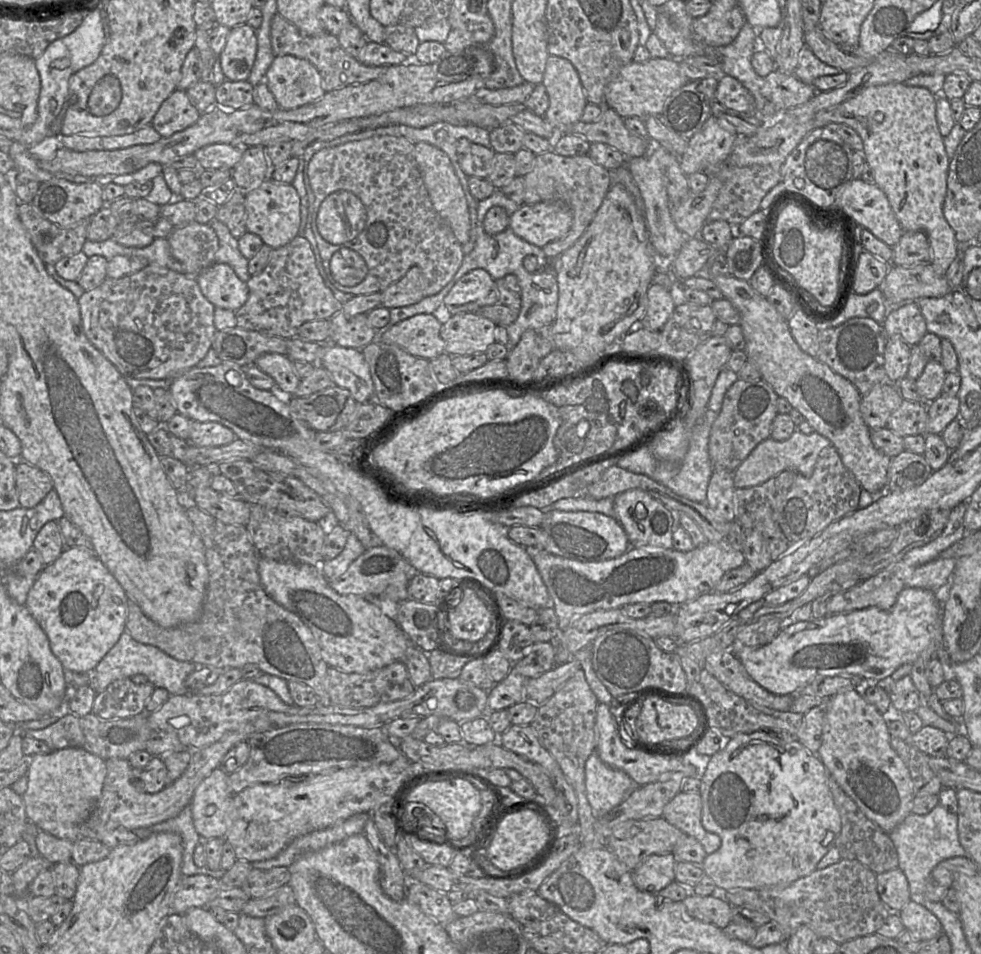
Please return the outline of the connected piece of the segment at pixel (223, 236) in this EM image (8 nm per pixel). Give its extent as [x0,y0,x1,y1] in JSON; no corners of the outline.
[209,218,251,282]

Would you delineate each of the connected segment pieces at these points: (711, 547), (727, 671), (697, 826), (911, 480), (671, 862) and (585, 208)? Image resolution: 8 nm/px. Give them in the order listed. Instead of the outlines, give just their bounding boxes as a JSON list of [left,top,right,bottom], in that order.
[[524,542,746,632],[703,651,795,710],[662,791,721,854],[885,450,933,492],[631,853,676,894],[523,150,613,259]]

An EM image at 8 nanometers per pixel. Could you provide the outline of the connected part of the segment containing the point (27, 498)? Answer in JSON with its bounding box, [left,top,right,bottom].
[15,460,53,508]

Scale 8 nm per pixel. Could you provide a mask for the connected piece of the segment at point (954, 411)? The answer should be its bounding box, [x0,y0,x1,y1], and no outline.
[926,394,960,435]

